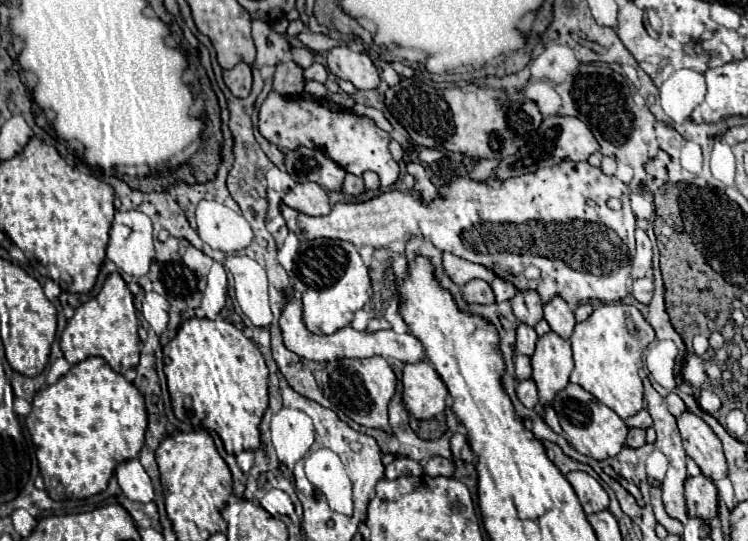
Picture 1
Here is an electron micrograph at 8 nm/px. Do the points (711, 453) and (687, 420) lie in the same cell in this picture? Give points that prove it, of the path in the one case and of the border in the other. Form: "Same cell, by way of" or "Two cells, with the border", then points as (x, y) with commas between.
Same cell, by way of (697, 440)

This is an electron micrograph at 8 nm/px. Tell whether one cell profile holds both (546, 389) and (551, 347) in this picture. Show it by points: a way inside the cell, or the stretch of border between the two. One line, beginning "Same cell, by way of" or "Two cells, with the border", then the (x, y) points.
Same cell, by way of (546, 368)

